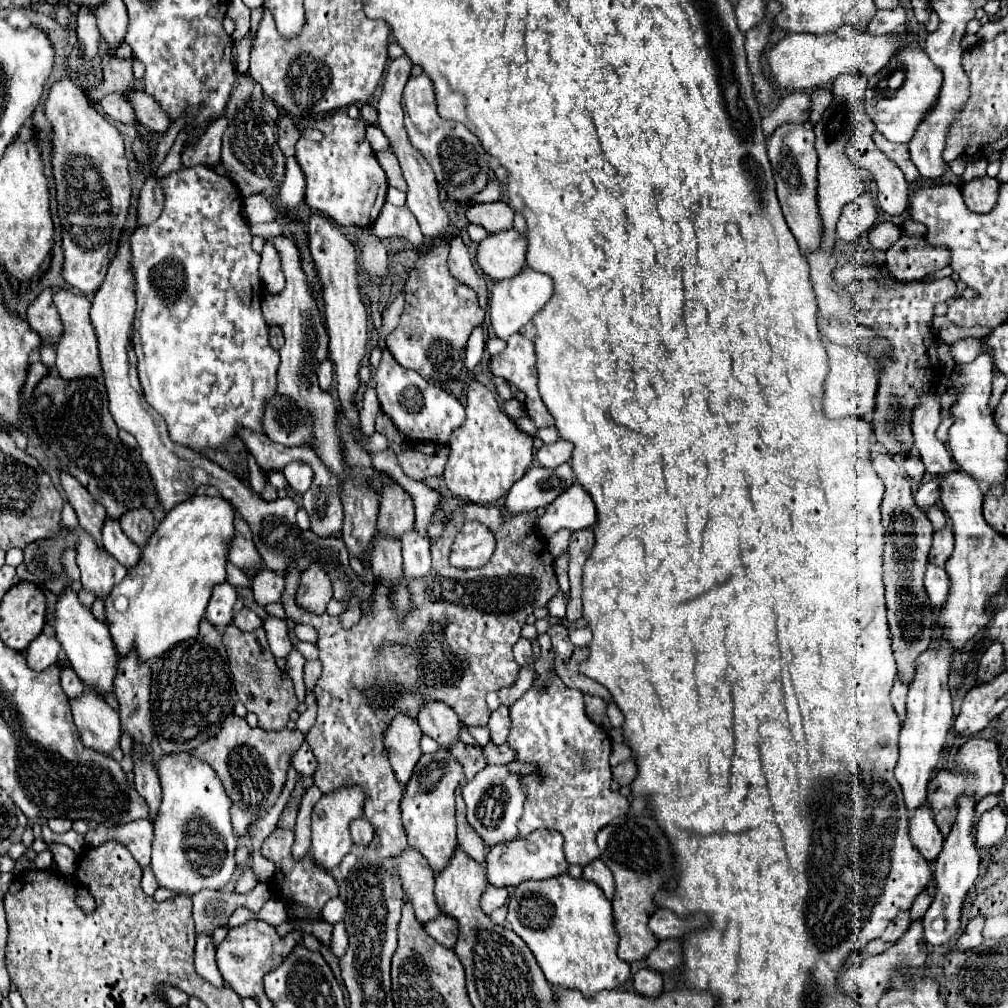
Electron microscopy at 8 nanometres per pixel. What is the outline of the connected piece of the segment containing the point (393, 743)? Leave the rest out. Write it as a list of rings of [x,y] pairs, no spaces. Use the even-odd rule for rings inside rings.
[[[405,713],[395,715],[395,719],[389,723],[391,727],[385,733],[385,747],[389,753],[389,761],[393,765],[395,777],[399,779],[399,785],[405,787],[411,779],[413,767],[421,757],[419,739],[421,731],[415,719],[407,717]]]

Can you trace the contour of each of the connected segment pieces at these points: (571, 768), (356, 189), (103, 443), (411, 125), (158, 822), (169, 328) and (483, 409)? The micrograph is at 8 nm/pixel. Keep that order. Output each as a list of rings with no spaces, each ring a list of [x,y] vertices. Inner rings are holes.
[[[551,673],[551,683],[545,685],[545,689],[531,687],[515,705],[509,707],[511,711],[511,733],[507,743],[517,751],[519,761],[537,763],[543,779],[527,775],[525,789],[527,789],[527,803],[523,817],[519,819],[519,835],[529,835],[535,829],[555,829],[565,839],[565,857],[569,865],[585,867],[593,859],[599,857],[599,847],[595,843],[597,831],[601,831],[607,823],[611,823],[619,815],[627,815],[629,811],[629,799],[621,793],[613,793],[609,789],[611,785],[611,767],[609,767],[609,753],[611,753],[611,739],[609,735],[597,727],[587,715],[585,715],[585,703],[583,693],[579,689],[569,689],[563,685],[563,681]]]
[[[335,111],[321,119],[313,119],[313,123],[307,121],[307,127],[317,127],[323,133],[323,139],[319,143],[303,137],[297,141],[295,157],[307,181],[305,203],[315,211],[325,213],[325,217],[339,227],[371,227],[383,207],[387,179],[365,139],[367,125],[363,119],[351,119],[345,111]]]
[[[45,375],[35,391],[35,399],[47,395],[51,405],[35,413],[33,427],[61,461],[61,465],[79,479],[83,487],[99,501],[111,519],[119,519],[123,513],[145,507],[149,511],[161,509],[159,499],[155,495],[155,485],[151,483],[151,475],[141,455],[129,451],[127,445],[121,443],[117,435],[117,425],[109,413],[109,401],[105,385],[97,379],[75,379],[65,381],[59,375]],[[53,409],[53,411],[51,411]]]
[[[427,75],[409,77],[405,91],[403,91],[403,109],[405,109],[405,129],[409,135],[409,141],[415,149],[423,153],[427,163],[433,167],[437,175],[437,183],[445,189],[447,197],[459,203],[469,203],[473,195],[485,189],[487,175],[489,175],[489,161],[491,155],[487,155],[479,143],[479,139],[461,123],[445,121],[437,113],[435,105],[435,91]]]
[[[187,751],[161,757],[157,771],[159,771],[163,795],[161,795],[157,817],[153,821],[151,869],[159,881],[159,887],[179,891],[183,895],[195,895],[201,889],[223,889],[235,873],[233,853],[237,847],[237,835],[233,831],[231,817],[229,817],[231,799],[227,797],[221,779],[207,763],[199,761]]]
[[[185,167],[179,171],[173,171],[165,175],[159,181],[165,203],[159,219],[151,223],[149,227],[139,227],[133,231],[129,243],[131,243],[131,271],[135,277],[135,297],[137,305],[143,305],[135,325],[133,325],[133,349],[137,355],[137,371],[139,381],[145,393],[147,403],[165,419],[169,435],[177,443],[185,443],[193,449],[201,447],[221,447],[227,439],[235,437],[235,431],[239,427],[247,427],[251,431],[263,431],[261,419],[265,411],[265,401],[271,399],[277,391],[277,367],[279,367],[279,353],[271,349],[267,339],[267,323],[261,315],[261,279],[257,273],[261,257],[251,249],[251,233],[249,225],[241,215],[241,203],[243,195],[239,187],[235,187],[235,181],[231,177],[221,177],[213,173],[207,167]]]
[[[481,383],[467,389],[467,419],[451,433],[449,463],[443,479],[457,497],[471,499],[477,505],[491,505],[507,495],[511,485],[531,467],[533,437],[523,433],[497,405],[495,395]]]

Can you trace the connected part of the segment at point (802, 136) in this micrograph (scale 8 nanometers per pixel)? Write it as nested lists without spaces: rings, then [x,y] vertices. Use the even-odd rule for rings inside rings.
[[[811,123],[801,125],[781,125],[767,143],[767,155],[773,165],[773,177],[777,185],[777,197],[785,215],[785,221],[795,235],[801,253],[815,251],[819,247],[819,239],[823,237],[823,223],[819,223],[819,207],[817,207],[817,153],[815,153],[815,133]]]

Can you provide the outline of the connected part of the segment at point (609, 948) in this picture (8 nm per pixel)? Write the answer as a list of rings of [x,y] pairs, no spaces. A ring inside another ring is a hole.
[[[569,873],[543,881],[523,881],[519,883],[519,887],[515,887],[515,893],[511,895],[507,909],[509,927],[535,953],[535,959],[549,983],[557,983],[559,987],[567,989],[577,989],[583,995],[595,995],[603,989],[621,987],[629,977],[629,965],[617,957],[619,937],[615,929],[611,903],[595,883],[589,883],[585,879],[573,879]]]

